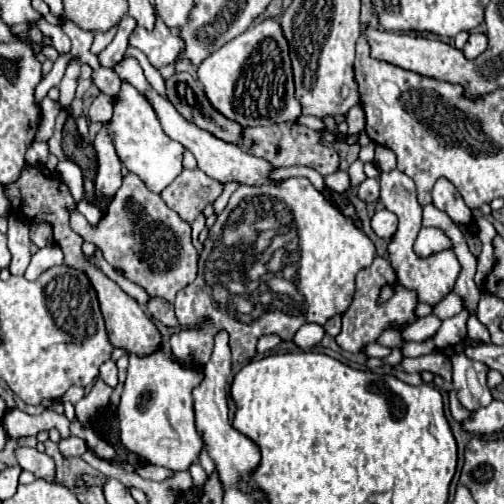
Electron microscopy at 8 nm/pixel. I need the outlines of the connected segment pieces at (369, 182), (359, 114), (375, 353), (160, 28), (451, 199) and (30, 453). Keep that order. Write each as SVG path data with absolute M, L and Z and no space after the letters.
M367 178L361 185L359 185L359 191L357 191L359 199L365 203L375 203L380 196L380 185L376 178Z
M355 105L349 113L347 113L347 135L357 135L365 129L365 111L361 105Z
M367 343L363 347L363 353L369 355L369 357L387 357L391 353L391 349L383 347L383 345L377 345L377 343Z
M159 17L153 31L145 31L143 27L135 27L129 37L129 45L141 49L153 67L163 67L175 63L181 57L183 41L179 39L179 29L167 27Z
M439 179L431 191L433 197L433 205L441 211L445 211L455 223L465 225L471 233L477 231L475 227L475 219L473 219L473 211L465 205L463 197L459 195L459 191L455 189L455 185L447 179Z
M19 447L17 449L17 461L19 461L21 469L31 471L37 479L45 479L51 483L57 481L55 479L55 463L49 455L39 453L37 449L31 449L31 447Z

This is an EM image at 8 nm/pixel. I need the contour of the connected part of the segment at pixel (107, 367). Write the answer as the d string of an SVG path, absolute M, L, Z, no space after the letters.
M105 361L101 365L101 375L99 375L109 387L115 387L117 385L117 367L115 367L115 361Z

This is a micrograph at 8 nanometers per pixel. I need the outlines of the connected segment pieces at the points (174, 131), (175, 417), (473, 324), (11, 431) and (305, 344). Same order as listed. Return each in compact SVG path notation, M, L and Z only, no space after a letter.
M125 57L121 59L119 63L115 63L113 71L119 75L121 81L127 81L131 83L139 93L143 93L149 103L153 105L157 117L159 117L159 123L163 127L163 131L179 141L185 149L189 149L195 159L197 159L197 167L201 171L205 171L209 177L221 181L221 183L229 183L229 181L239 181L239 183L245 183L245 185L263 185L263 183L275 183L275 181L269 181L267 179L267 173L271 169L271 165L265 161L265 159L259 159L259 157L253 157L249 155L247 151L243 151L241 147L235 147L233 143L223 143L221 139L215 139L215 135L211 135L209 131L203 131L201 127L195 127L195 123L187 123L187 119L183 119L183 115L179 115L179 111L175 111L173 103L169 99L165 99L163 95L159 95L151 83L145 79L143 75L143 69L139 65L139 61L135 57Z
M161 345L151 355L129 355L129 371L121 403L117 407L119 437L127 451L156 466L172 471L189 469L199 459L203 439L195 427L191 391L203 379L203 365L173 359L169 347Z
M471 313L469 321L467 321L467 331L469 331L469 339L473 339L473 341L483 341L483 343L489 343L491 341L487 327L477 321L477 315L475 313Z
M9 409L5 415L5 431L11 439L21 441L25 437L37 435L39 431L47 431L51 427L57 427L62 439L71 436L69 431L69 419L63 413L55 413L51 409L45 409L41 415L27 415L19 409Z
M305 323L295 335L293 335L293 343L301 349L311 349L315 343L319 343L325 335L325 329L317 323Z

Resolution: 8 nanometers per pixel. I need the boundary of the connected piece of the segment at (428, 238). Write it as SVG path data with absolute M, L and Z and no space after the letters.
M423 227L417 235L413 249L419 257L427 257L431 253L437 253L437 251L443 251L443 249L449 249L449 247L451 247L451 241L445 237L445 233L441 229Z

